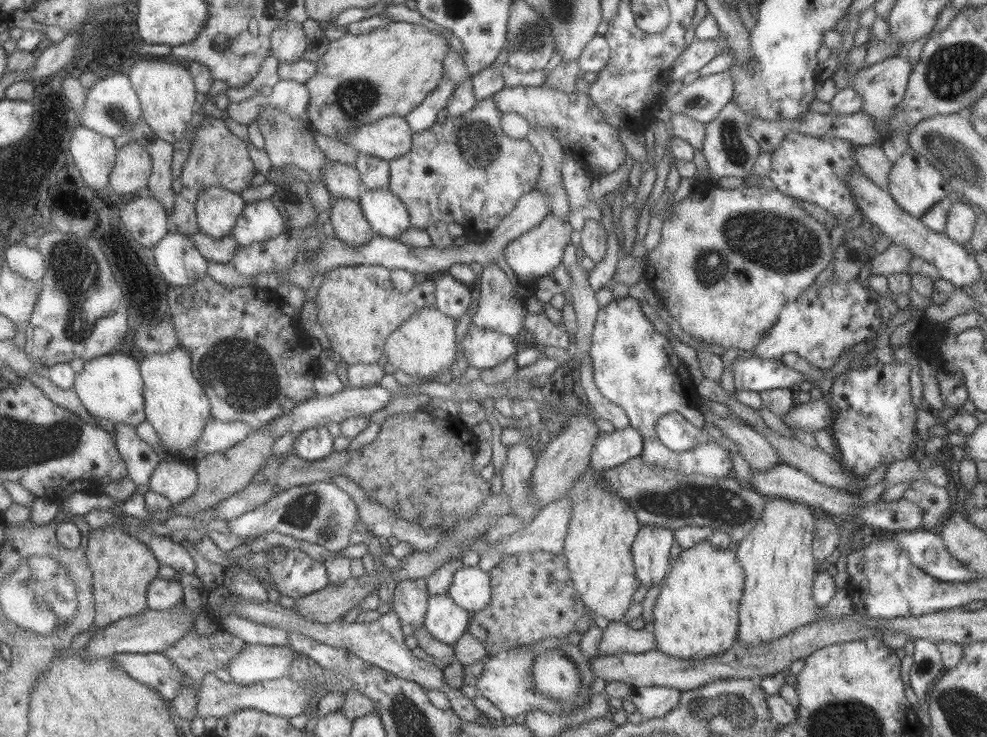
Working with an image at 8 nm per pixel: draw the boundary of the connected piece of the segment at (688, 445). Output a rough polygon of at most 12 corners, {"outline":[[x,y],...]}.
{"outline":[[680,412],[660,416],[658,439],[672,451],[687,452],[709,440],[731,458],[739,446],[716,425],[698,427]]}

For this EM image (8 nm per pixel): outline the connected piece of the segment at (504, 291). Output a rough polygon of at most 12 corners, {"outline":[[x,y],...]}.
{"outline":[[483,267],[470,326],[513,339],[533,308],[508,275]]}

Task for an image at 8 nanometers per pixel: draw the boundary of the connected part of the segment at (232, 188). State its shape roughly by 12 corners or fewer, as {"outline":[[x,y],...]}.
{"outline":[[206,118],[183,165],[170,232],[199,229],[212,186],[240,195],[257,174],[246,142]]}

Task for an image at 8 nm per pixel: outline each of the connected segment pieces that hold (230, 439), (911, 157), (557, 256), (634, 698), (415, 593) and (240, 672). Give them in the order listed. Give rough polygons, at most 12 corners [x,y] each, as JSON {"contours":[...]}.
{"contours":[[[211,416],[195,454],[223,453],[253,429]],[[908,148],[890,169],[888,192],[921,218],[953,190]],[[550,213],[504,257],[528,282],[562,263],[572,226]],[[633,687],[628,698],[643,718],[661,718],[681,690]],[[425,578],[397,583],[391,605],[405,638],[425,628]],[[248,645],[230,661],[232,682],[289,677],[297,650]]]}

